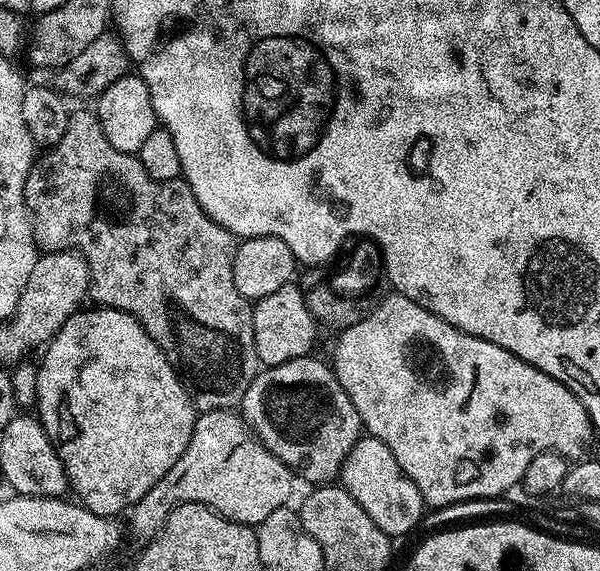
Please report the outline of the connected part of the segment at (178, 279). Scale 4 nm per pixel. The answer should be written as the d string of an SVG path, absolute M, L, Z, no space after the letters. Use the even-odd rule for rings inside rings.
M74 108L69 115L69 122L67 123L67 131L63 134L63 139L59 139L59 143L53 146L52 149L44 150L34 160L32 169L27 175L27 183L25 184L25 205L29 208L29 222L33 224L33 241L37 245L38 250L46 253L54 253L55 251L63 251L64 249L72 249L84 257L87 267L89 268L89 292L90 298L94 297L98 306L107 309L118 309L124 313L129 313L135 318L140 325L147 331L147 335L151 339L155 339L157 346L163 351L163 355L171 363L171 367L177 372L177 377L183 383L183 387L187 391L187 395L193 400L194 409L201 413L210 413L216 409L231 409L236 410L240 406L243 395L247 391L247 387L252 383L259 372L259 362L257 360L257 352L255 351L255 335L253 334L253 305L243 295L239 295L239 291L235 287L235 275L233 274L233 264L235 263L235 255L237 254L237 246L239 244L238 238L233 236L231 231L227 231L219 223L215 223L215 219L211 219L207 215L207 211L203 211L203 207L199 207L199 199L195 199L195 195L191 191L191 187L184 179L176 181L156 181L151 179L151 175L147 175L147 171L143 167L140 156L132 153L124 153L123 151L115 151L115 147L111 147L111 143L107 143L107 135L103 135L103 127L99 123L96 112L92 108L77 109Z

